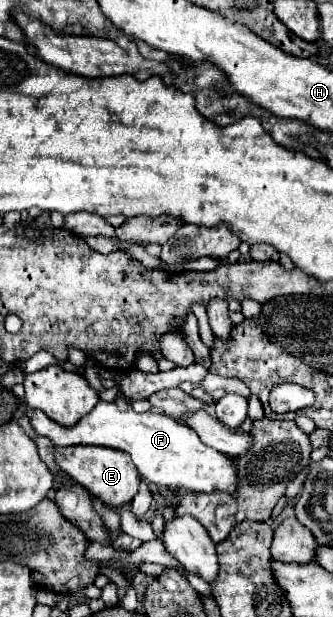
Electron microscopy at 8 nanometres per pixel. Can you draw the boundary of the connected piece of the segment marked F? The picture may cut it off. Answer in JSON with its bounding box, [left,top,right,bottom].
[17,397,237,493]

